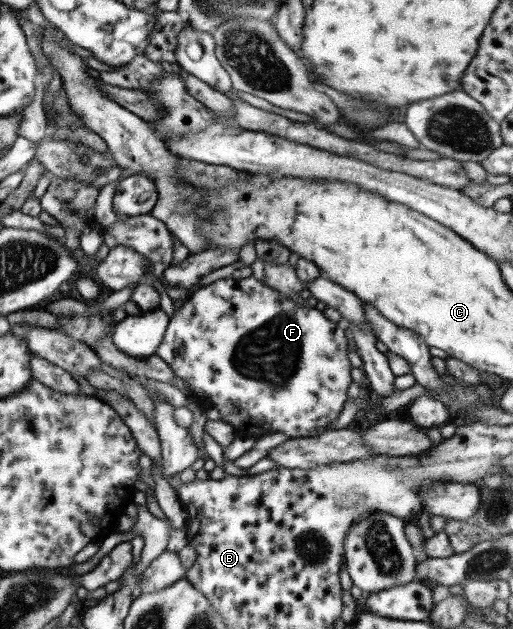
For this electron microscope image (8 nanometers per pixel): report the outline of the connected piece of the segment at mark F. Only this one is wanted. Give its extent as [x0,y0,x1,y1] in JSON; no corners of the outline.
[156,275,353,440]

